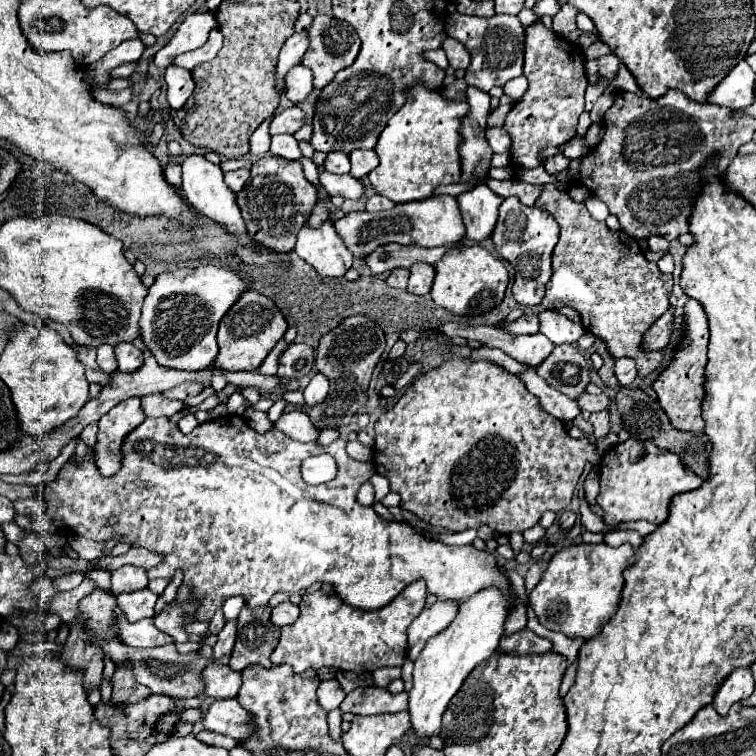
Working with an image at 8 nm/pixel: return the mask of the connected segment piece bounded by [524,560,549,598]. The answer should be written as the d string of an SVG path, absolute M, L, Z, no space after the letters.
M540 560L533 563L529 568L524 578L528 598L533 588L539 583L539 580L541 580L541 576L543 576L543 572L547 569L548 563L548 560Z

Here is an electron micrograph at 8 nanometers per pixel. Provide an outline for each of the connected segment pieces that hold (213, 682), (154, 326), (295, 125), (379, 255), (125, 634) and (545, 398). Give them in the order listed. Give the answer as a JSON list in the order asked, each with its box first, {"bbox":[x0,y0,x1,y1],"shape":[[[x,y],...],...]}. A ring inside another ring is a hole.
[{"bbox":[203,662,241,698],"shape":[[[213,662],[203,670],[205,696],[211,698],[235,698],[241,688],[241,672],[233,672],[229,666]]]},{"bbox":[141,266,245,370],"shape":[[[217,266],[181,268],[163,272],[149,288],[141,310],[141,338],[155,360],[175,370],[203,370],[209,368],[217,356],[217,326],[223,314],[245,292],[245,280],[229,270]]]},{"bbox":[269,106,305,136],"shape":[[[291,106],[271,120],[269,132],[271,132],[271,136],[293,134],[295,130],[299,130],[299,126],[303,126],[303,122],[305,122],[305,114],[297,106]]]},{"bbox":[365,242,461,274],"shape":[[[455,242],[451,246],[441,246],[441,248],[421,248],[421,246],[411,246],[411,244],[409,246],[389,244],[389,246],[381,246],[379,250],[371,252],[365,262],[373,274],[383,274],[383,272],[391,272],[395,268],[409,268],[417,262],[435,264],[437,260],[443,258],[443,254],[447,250],[453,250],[457,246],[461,246],[461,242]]]},{"bbox":[115,608,173,648],"shape":[[[115,608],[115,618],[119,618],[119,638],[127,646],[137,646],[137,648],[153,648],[153,646],[165,646],[173,644],[173,638],[169,634],[163,634],[161,630],[155,628],[153,618],[139,620],[135,624],[127,622],[119,608]]]},{"bbox":[517,366,579,422],"shape":[[[525,366],[525,370],[521,374],[517,374],[517,378],[521,378],[521,382],[527,386],[527,390],[531,390],[531,394],[535,394],[543,406],[543,410],[547,410],[551,416],[559,418],[561,422],[571,422],[577,414],[579,414],[579,406],[575,400],[567,398],[565,394],[561,394],[559,390],[551,388],[537,372],[533,366]]]}]

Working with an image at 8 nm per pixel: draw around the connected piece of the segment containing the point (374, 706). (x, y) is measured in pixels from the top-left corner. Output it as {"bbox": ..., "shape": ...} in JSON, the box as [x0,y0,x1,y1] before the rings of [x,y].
{"bbox":[341,686,407,714],"shape":[[[361,686],[345,696],[341,712],[353,714],[379,714],[379,712],[403,712],[407,710],[407,692],[391,694],[389,690]]]}

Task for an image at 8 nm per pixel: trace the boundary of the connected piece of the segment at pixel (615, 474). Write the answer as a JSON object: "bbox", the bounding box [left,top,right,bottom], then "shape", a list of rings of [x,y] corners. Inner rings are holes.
{"bbox":[597,438,703,526],"shape":[[[629,438],[605,452],[605,456],[601,458],[599,478],[601,492],[597,496],[597,504],[605,512],[603,522],[607,526],[615,526],[627,520],[647,520],[659,526],[661,522],[665,522],[669,502],[675,494],[695,490],[703,484],[699,476],[687,470],[679,456],[657,448],[653,442],[639,442],[635,438]]]}

